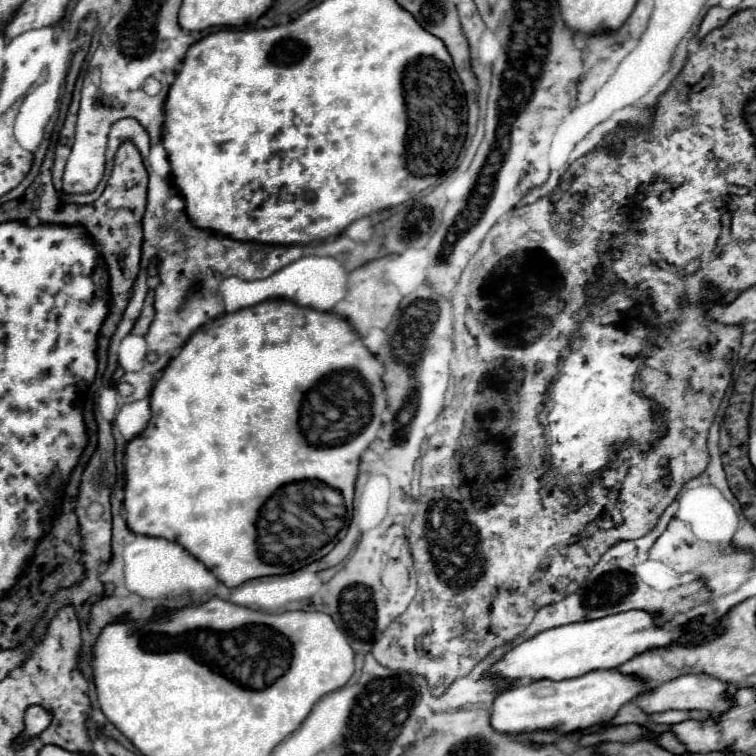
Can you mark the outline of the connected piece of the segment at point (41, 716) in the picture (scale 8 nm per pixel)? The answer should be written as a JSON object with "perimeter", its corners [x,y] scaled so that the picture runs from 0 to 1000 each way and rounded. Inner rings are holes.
{"perimeter":[[[44,933],[36,938],[36,946],[33,946],[33,975],[46,975],[52,972],[62,959],[65,959],[67,948],[60,938]]]}

